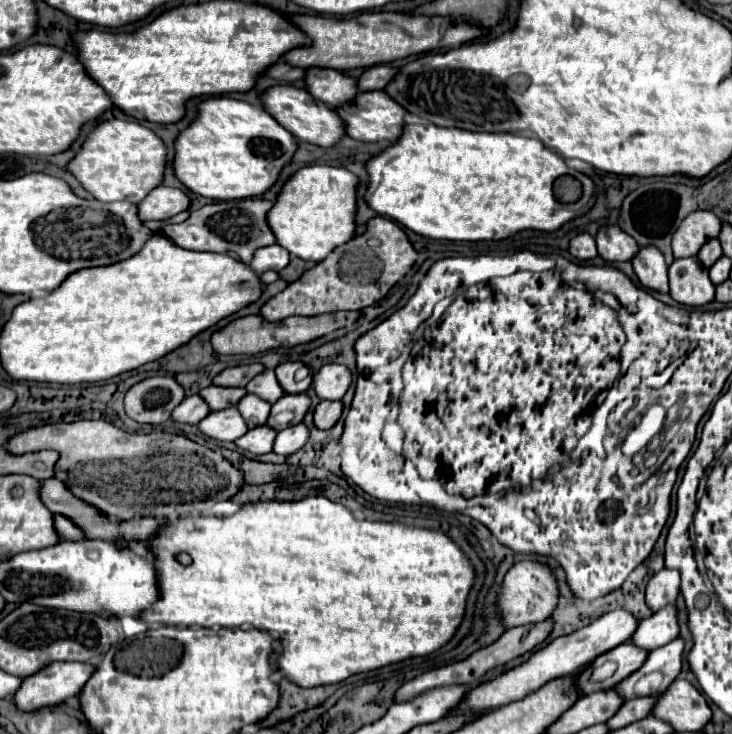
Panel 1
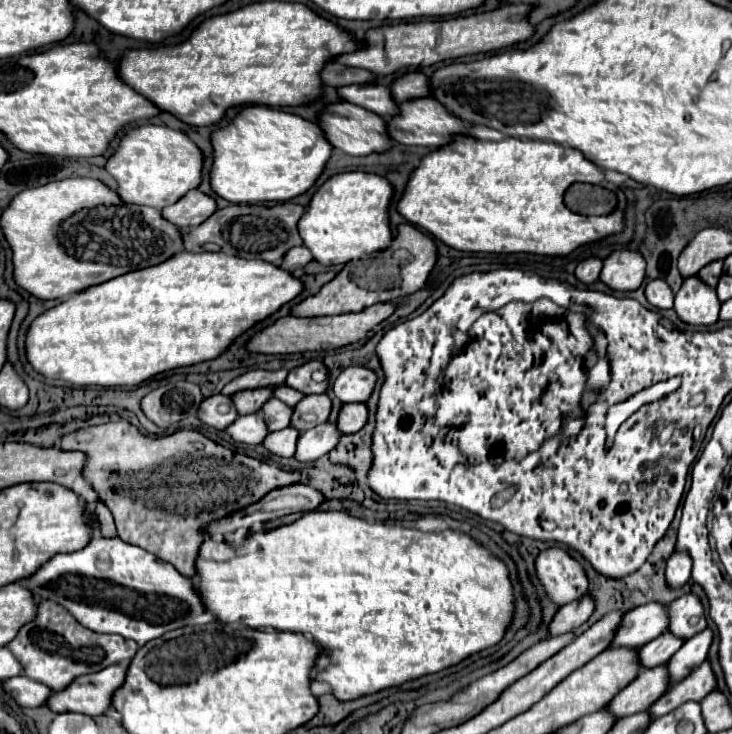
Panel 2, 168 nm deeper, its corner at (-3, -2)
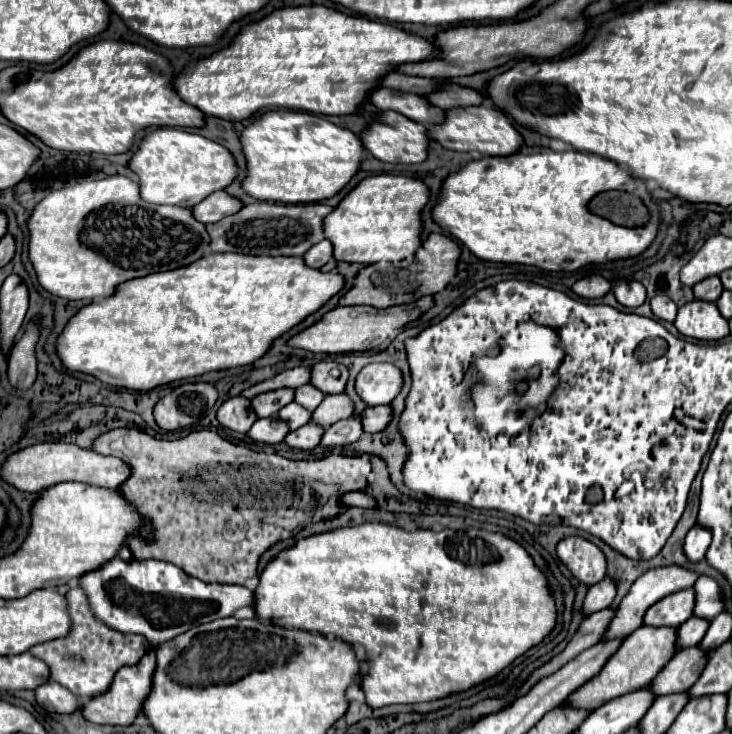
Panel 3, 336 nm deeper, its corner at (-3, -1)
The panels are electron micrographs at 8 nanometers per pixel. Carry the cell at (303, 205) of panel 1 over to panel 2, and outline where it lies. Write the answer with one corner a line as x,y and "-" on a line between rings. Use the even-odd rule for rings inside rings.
340,172
330,176
314,196
310,198
306,206
306,214
302,214
302,220
298,220
298,232
304,242
304,246
312,252
314,260
324,264
324,266
334,266
334,264
346,264
348,260
364,258
376,250
386,250
392,232
388,226
388,204
392,198
392,186
386,178
370,172

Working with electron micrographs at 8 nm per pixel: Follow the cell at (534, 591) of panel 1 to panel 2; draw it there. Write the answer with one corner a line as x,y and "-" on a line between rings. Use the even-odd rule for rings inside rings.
548,548
536,558
536,576
556,606
578,600
588,590
586,574
574,558
560,548

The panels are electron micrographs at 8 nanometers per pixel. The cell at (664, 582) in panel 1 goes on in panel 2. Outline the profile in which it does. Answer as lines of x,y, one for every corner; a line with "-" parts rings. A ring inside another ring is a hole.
674,552
666,564
666,582
670,588
682,588
690,580
692,560
686,552

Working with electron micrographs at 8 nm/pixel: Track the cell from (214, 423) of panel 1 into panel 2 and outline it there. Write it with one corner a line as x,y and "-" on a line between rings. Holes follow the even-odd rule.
260,412
238,416
224,432
228,436
232,436
232,440
244,442
244,444
260,444
264,440
264,436
268,434
264,418

